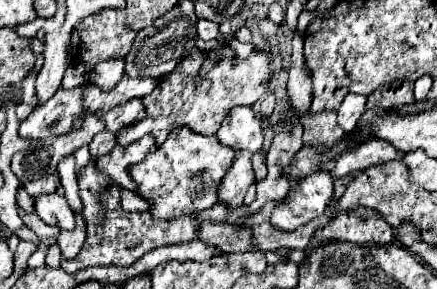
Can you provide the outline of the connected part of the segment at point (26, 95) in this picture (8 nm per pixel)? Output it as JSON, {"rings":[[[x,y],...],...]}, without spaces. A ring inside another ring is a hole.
{"rings":[[[31,71],[23,79],[23,103],[31,105],[31,107],[37,105],[37,97],[35,97],[35,77],[37,77],[37,73]]]}

